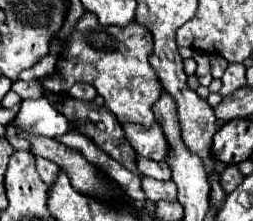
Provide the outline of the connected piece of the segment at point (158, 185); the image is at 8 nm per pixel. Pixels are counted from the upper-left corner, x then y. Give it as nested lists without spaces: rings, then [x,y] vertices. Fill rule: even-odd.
[[[142,177],[142,191],[146,195],[146,199],[158,203],[162,199],[166,201],[174,201],[176,199],[176,187],[174,181],[156,181],[150,177]]]

